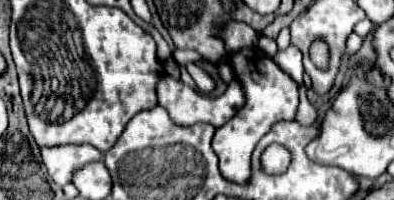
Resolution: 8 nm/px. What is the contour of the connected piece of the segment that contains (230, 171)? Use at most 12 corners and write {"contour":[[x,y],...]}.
{"contour":[[258,48],[234,52],[248,104],[216,128],[230,182],[276,122],[296,118],[298,86]]}

